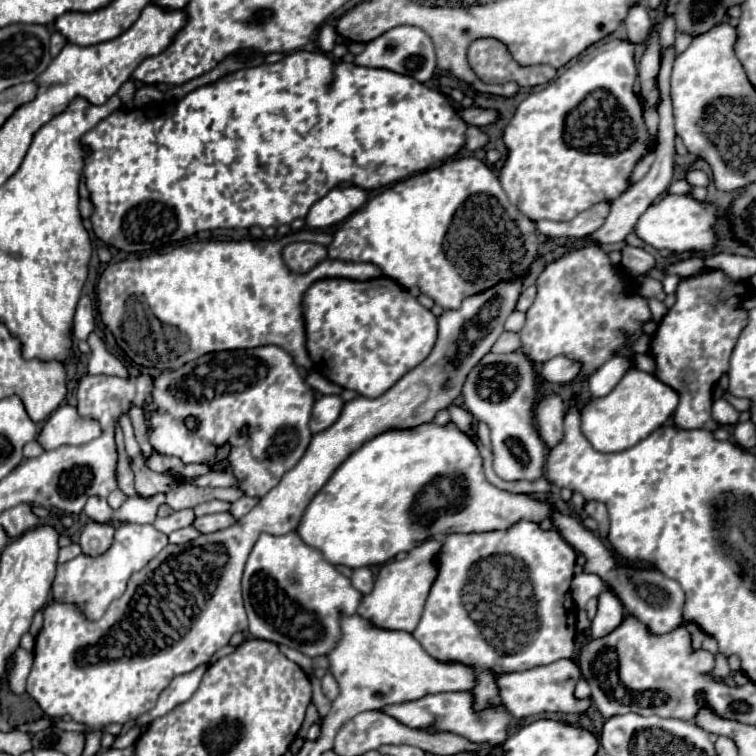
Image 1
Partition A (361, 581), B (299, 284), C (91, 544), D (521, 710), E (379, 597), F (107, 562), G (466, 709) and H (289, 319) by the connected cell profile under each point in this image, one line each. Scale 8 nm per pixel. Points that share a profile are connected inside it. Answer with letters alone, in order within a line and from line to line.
A
B H
C
D
E
F
G

